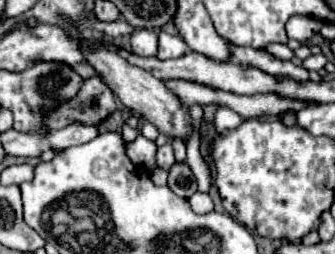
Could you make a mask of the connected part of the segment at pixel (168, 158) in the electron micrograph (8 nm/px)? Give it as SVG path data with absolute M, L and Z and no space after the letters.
M170 141L164 147L158 147L156 163L162 169L170 169L170 165L174 165L174 149L172 149L172 143Z

